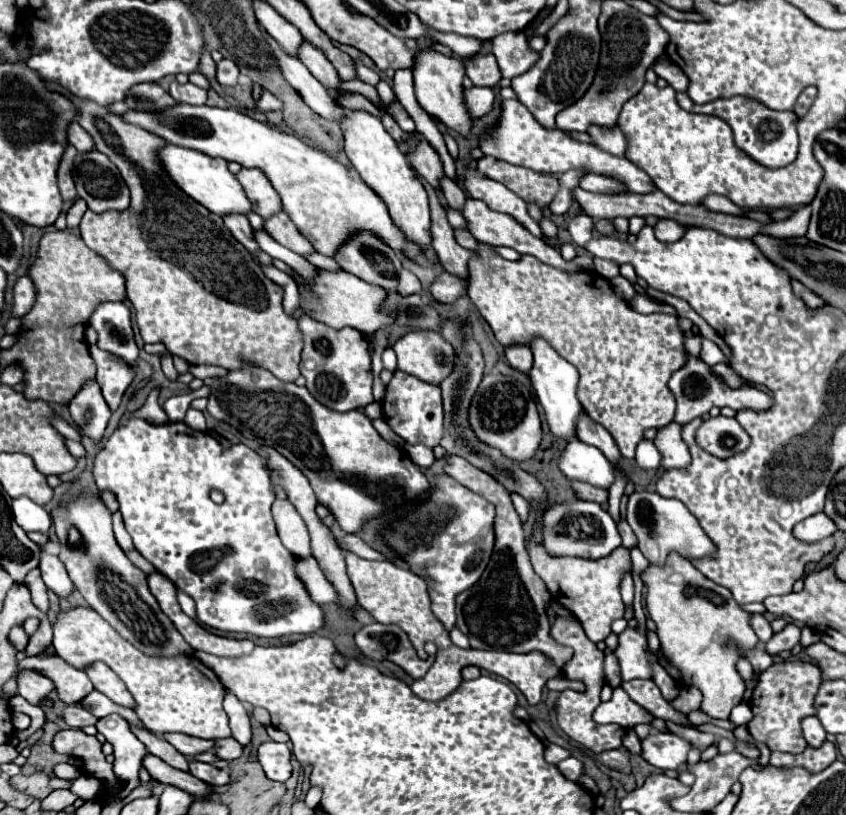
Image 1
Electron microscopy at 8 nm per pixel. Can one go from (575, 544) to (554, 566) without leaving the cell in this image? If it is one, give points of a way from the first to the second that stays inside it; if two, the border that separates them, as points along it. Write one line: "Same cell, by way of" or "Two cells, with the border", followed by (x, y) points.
Two cells, with the border (539, 540), (540, 546), (549, 555), (592, 560), (606, 557), (622, 545)

